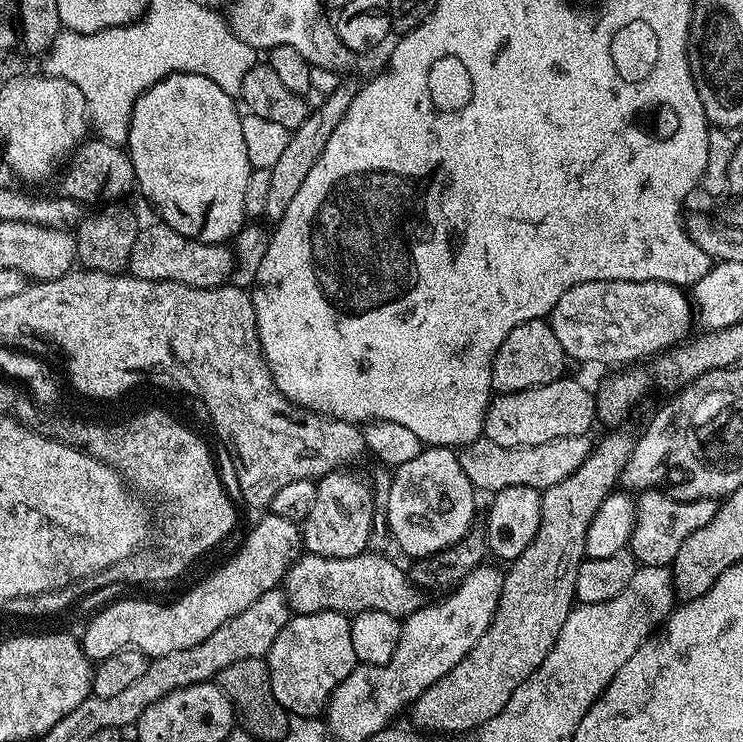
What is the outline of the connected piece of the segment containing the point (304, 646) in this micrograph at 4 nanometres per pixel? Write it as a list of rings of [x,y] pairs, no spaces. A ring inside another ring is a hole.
[[[301,612],[282,626],[266,657],[274,698],[285,713],[316,718],[328,707],[328,698],[358,665],[352,641],[352,622],[342,612]]]

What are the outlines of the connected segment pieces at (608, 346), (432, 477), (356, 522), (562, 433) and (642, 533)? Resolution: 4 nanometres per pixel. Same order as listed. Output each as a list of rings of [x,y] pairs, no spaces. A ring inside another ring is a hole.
[[[657,280],[578,281],[574,286],[570,286],[553,305],[550,311],[550,323],[565,357],[572,359],[573,356],[576,360],[593,360],[596,364],[620,366],[625,362],[639,361],[636,360],[639,356],[647,357],[649,354],[659,353],[683,337],[684,327],[688,324],[688,308],[690,312],[689,297],[685,289],[678,284],[667,284]]]
[[[428,446],[418,454],[417,457],[410,458],[408,462],[397,467],[391,473],[390,483],[387,485],[386,492],[388,492],[388,528],[392,531],[392,536],[396,539],[396,544],[411,558],[427,558],[436,555],[437,552],[444,551],[445,548],[450,548],[456,544],[464,535],[467,535],[473,529],[472,519],[476,516],[476,496],[478,496],[477,489],[472,487],[470,478],[466,478],[466,470],[462,470],[460,465],[459,455],[451,447],[448,446]]]
[[[333,470],[316,480],[314,506],[302,522],[302,544],[311,555],[350,558],[369,547],[373,489],[364,485],[362,477],[344,471],[348,470]]]
[[[561,378],[537,388],[493,395],[484,416],[483,439],[498,442],[498,446],[521,448],[550,442],[554,438],[585,435],[592,420],[597,419],[596,398],[576,380]]]
[[[644,490],[641,496],[635,497],[636,502],[636,521],[634,522],[634,530],[632,531],[632,538],[630,541],[630,550],[634,553],[637,561],[643,566],[658,566],[659,568],[668,568],[676,559],[678,550],[682,548],[682,542],[686,542],[686,538],[690,538],[690,534],[694,534],[694,530],[702,530],[702,526],[706,526],[706,522],[710,522],[710,518],[714,518],[718,504],[715,499],[701,498],[699,500],[675,500],[667,491],[665,492],[648,492],[652,490]]]

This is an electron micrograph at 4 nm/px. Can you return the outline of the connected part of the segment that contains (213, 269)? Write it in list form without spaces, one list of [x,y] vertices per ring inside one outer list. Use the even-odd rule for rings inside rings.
[[[163,222],[141,227],[130,250],[127,271],[143,280],[173,280],[195,288],[218,288],[229,279],[234,267],[234,252],[223,243],[207,244],[186,238]]]

